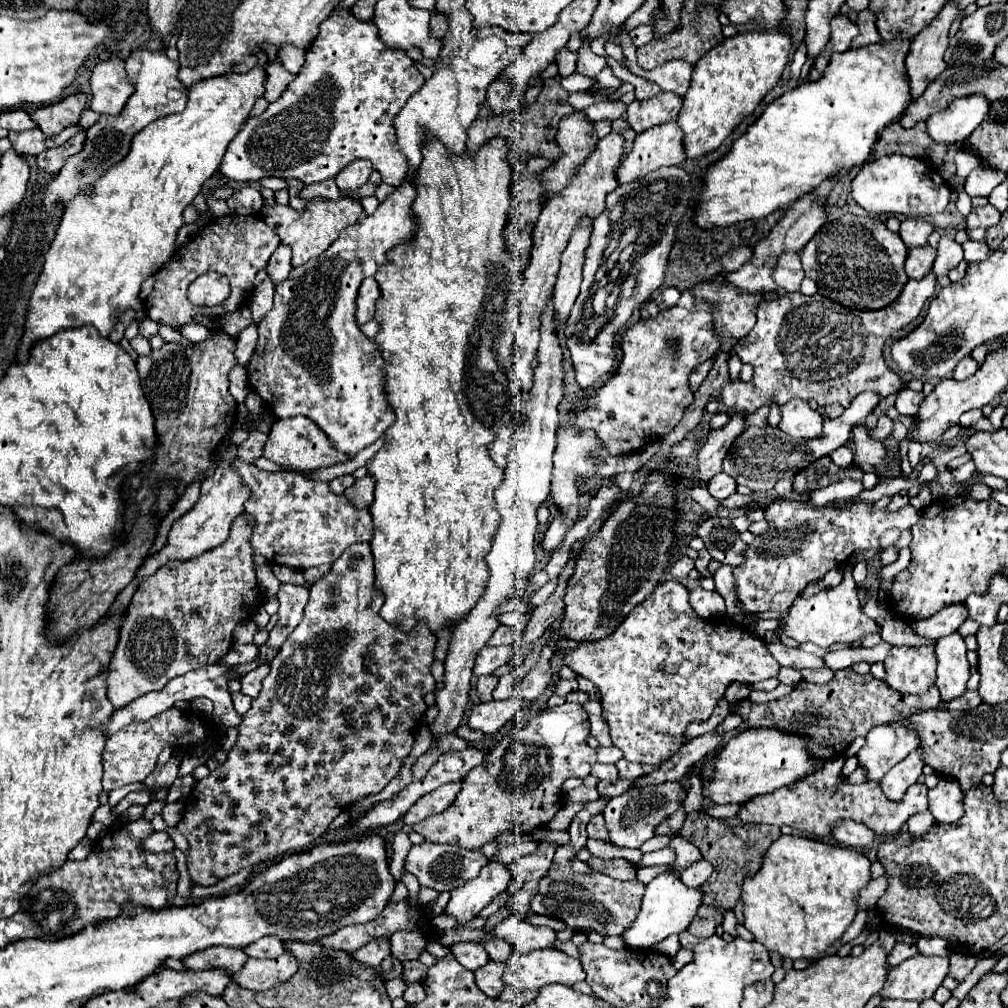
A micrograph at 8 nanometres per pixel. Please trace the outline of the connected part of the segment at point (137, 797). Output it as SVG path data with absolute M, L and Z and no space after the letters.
M150 788L148 790L142 790L142 792L130 792L118 806L112 808L112 816L118 816L122 814L126 808L130 808L132 804L142 804L146 806L150 802Z

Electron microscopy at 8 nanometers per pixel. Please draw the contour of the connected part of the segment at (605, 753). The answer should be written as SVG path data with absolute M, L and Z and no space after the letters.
M610 746L610 748L598 748L598 762L604 762L604 764L616 764L620 758L624 758L620 754L620 750L616 750L616 746Z

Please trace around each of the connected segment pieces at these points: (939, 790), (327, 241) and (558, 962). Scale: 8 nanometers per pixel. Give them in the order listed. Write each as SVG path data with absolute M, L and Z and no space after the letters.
M940 778L938 786L928 792L930 812L938 824L956 824L964 816L964 790L956 778Z
M338 198L338 200L312 200L306 208L306 212L296 212L290 206L276 204L276 208L264 208L262 210L262 220L266 222L268 228L272 228L284 246L292 248L292 266L298 268L306 264L310 258L320 256L336 238L338 234L354 224L362 216L362 204L352 198Z
M556 948L536 950L532 954L514 952L504 970L504 982L518 990L540 990L554 982L572 986L580 980L586 980L580 960L570 958Z

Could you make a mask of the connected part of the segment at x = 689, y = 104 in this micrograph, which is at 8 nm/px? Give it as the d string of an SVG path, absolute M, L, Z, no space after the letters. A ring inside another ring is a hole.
M742 32L712 48L706 58L696 62L692 72L690 90L678 116L678 126L684 132L684 150L688 158L700 158L716 150L732 130L750 116L760 100L776 86L784 72L790 52L790 38L780 32ZM708 144L708 150L704 148Z

